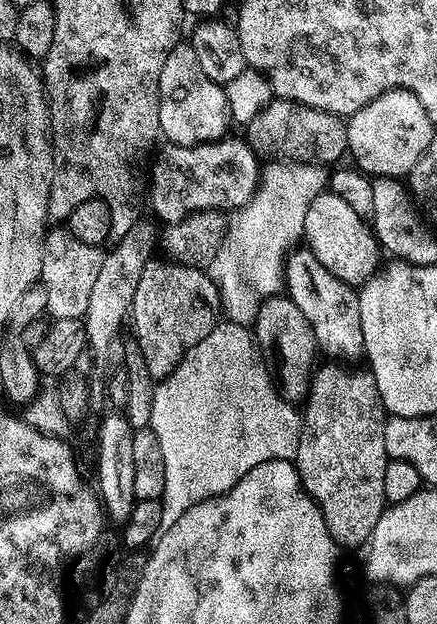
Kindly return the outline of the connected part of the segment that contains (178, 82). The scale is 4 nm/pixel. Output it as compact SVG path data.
M178 43L167 55L167 63L163 63L159 76L159 125L160 136L175 145L202 145L205 141L217 141L226 136L228 129L225 128L231 125L224 88L203 71L192 44Z

